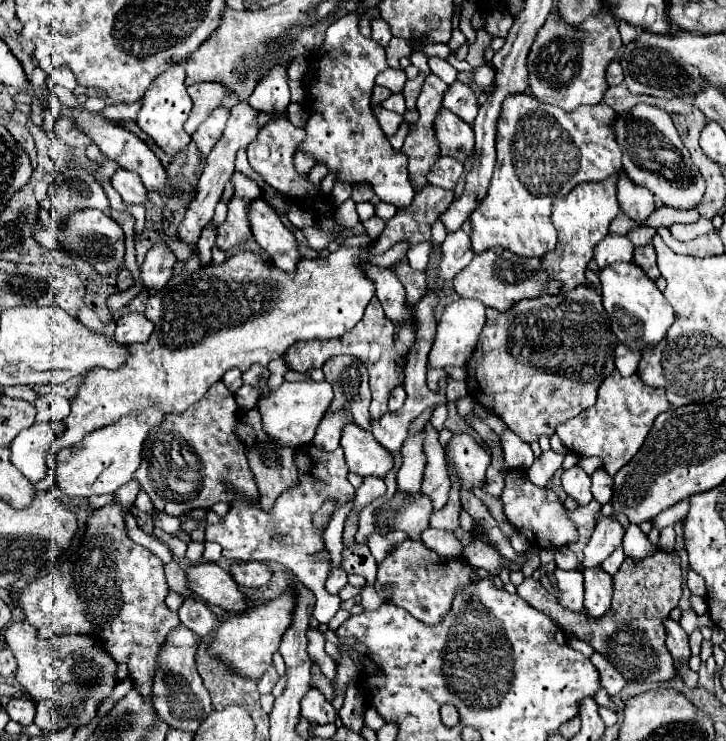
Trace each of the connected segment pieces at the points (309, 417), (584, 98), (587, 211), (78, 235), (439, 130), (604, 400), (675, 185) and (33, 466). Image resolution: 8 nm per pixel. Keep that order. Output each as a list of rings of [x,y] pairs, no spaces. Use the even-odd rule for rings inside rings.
[[[285,381],[281,387],[273,389],[267,397],[259,399],[259,415],[263,423],[263,431],[281,447],[301,449],[303,445],[309,445],[319,421],[327,413],[327,407],[331,403],[333,389],[327,381],[301,381],[301,383],[289,383]]]
[[[553,9],[545,25],[537,31],[533,47],[527,55],[529,91],[543,103],[557,105],[565,111],[579,105],[597,105],[603,101],[607,85],[607,67],[621,49],[621,35],[617,21],[603,9],[587,17],[579,25],[567,25],[557,9]]]
[[[619,173],[607,177],[607,181],[581,183],[575,189],[571,189],[571,193],[567,193],[565,197],[553,201],[551,221],[557,229],[559,241],[553,253],[543,255],[543,269],[547,269],[547,273],[553,279],[563,283],[561,293],[575,289],[577,285],[583,285],[587,281],[585,271],[587,271],[587,263],[593,259],[593,249],[607,235],[609,223],[621,211],[617,203],[617,181],[619,181]]]
[[[79,209],[73,211],[65,223],[61,225],[61,233],[65,235],[67,243],[73,247],[73,251],[87,263],[91,263],[95,267],[97,273],[107,275],[113,271],[119,271],[119,267],[123,265],[123,255],[125,255],[125,235],[123,229],[105,213],[101,213],[99,209]]]
[[[441,107],[439,115],[435,117],[435,137],[439,141],[441,155],[451,155],[457,159],[465,159],[465,155],[473,149],[473,129],[463,119],[459,119],[449,109]]]
[[[613,371],[599,387],[597,403],[579,417],[557,427],[557,437],[567,447],[567,451],[577,457],[599,457],[609,475],[615,475],[623,465],[627,465],[633,455],[641,449],[653,421],[659,413],[667,411],[669,401],[663,389],[653,389],[641,381],[639,375],[623,377]]]
[[[639,103],[631,111],[617,115],[611,123],[611,131],[623,151],[623,171],[625,175],[641,187],[647,187],[657,201],[665,207],[689,211],[695,209],[705,193],[705,181],[699,169],[689,161],[687,147],[679,139],[679,133],[671,121],[671,115],[659,107]]]
[[[33,423],[11,443],[11,461],[31,483],[45,477],[45,453],[53,439],[51,423]]]

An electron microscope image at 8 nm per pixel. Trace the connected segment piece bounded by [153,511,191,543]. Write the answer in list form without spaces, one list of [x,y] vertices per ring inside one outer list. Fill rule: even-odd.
[[[157,511],[157,515],[153,517],[153,521],[155,521],[155,525],[157,525],[157,527],[161,527],[161,529],[163,529],[165,533],[169,533],[171,537],[181,539],[183,543],[189,543],[189,541],[191,541],[191,539],[189,539],[189,535],[185,535],[185,531],[183,531],[183,527],[181,527],[179,517],[169,517],[169,515],[165,515],[165,513]]]

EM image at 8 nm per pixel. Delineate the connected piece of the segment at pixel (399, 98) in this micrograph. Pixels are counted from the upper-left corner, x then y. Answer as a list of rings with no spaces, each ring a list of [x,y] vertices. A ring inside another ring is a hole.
[[[401,93],[397,95],[391,95],[387,101],[383,101],[383,107],[389,109],[389,111],[395,111],[399,115],[403,115],[407,109],[405,109],[405,97]]]

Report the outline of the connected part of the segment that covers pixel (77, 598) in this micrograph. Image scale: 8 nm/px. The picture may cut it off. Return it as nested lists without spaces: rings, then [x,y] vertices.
[[[131,479],[127,485],[121,485],[113,495],[113,503],[97,509],[87,519],[83,543],[79,543],[73,559],[69,559],[69,563],[51,571],[49,575],[33,579],[33,583],[27,583],[23,589],[19,589],[19,605],[23,611],[23,619],[31,627],[35,627],[41,641],[51,641],[53,637],[61,635],[89,635],[115,663],[125,663],[129,667],[133,689],[137,689],[145,701],[151,701],[151,673],[155,669],[159,645],[163,645],[163,637],[167,637],[171,629],[179,627],[181,621],[177,613],[169,611],[165,605],[169,589],[165,583],[161,559],[143,545],[131,541],[127,535],[125,511],[133,507],[139,489],[141,485],[135,479]]]

